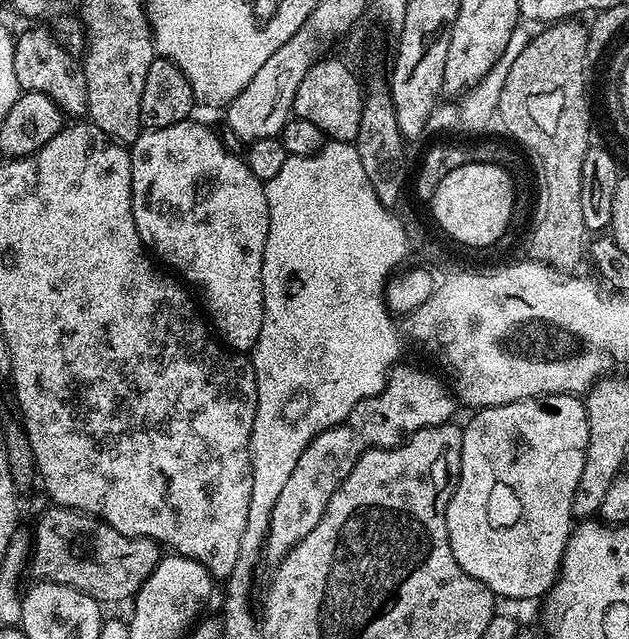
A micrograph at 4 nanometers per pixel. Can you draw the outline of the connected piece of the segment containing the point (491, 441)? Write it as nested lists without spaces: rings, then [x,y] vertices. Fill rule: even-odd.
[[[543,394],[536,398],[524,398],[518,402],[508,402],[502,406],[487,406],[476,411],[477,414],[463,426],[463,444],[461,445],[461,477],[453,488],[453,495],[445,513],[447,520],[447,536],[451,540],[451,552],[455,552],[455,560],[459,560],[459,568],[467,572],[475,580],[479,580],[492,590],[494,595],[505,598],[537,598],[548,595],[550,587],[557,578],[561,568],[561,557],[569,542],[571,527],[575,517],[572,512],[572,501],[575,488],[578,487],[579,476],[582,475],[584,456],[587,452],[588,426],[584,401],[575,394]]]

